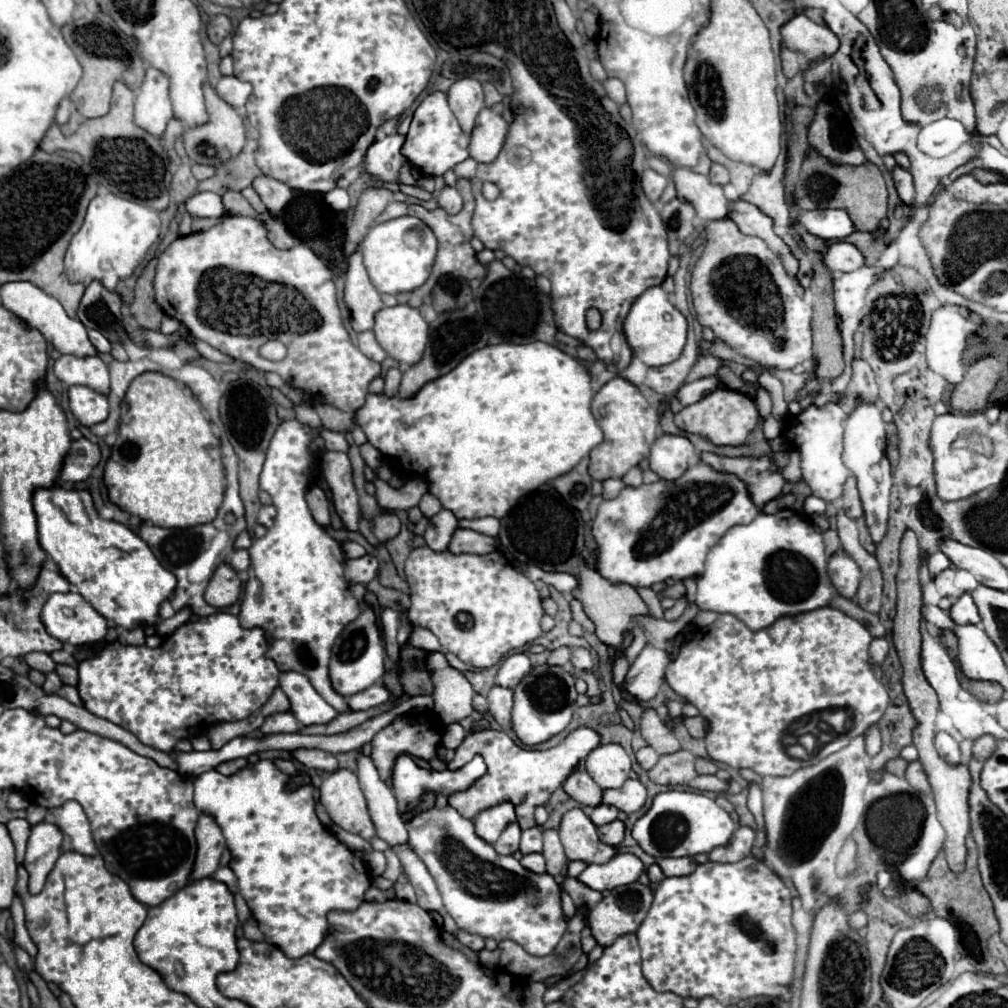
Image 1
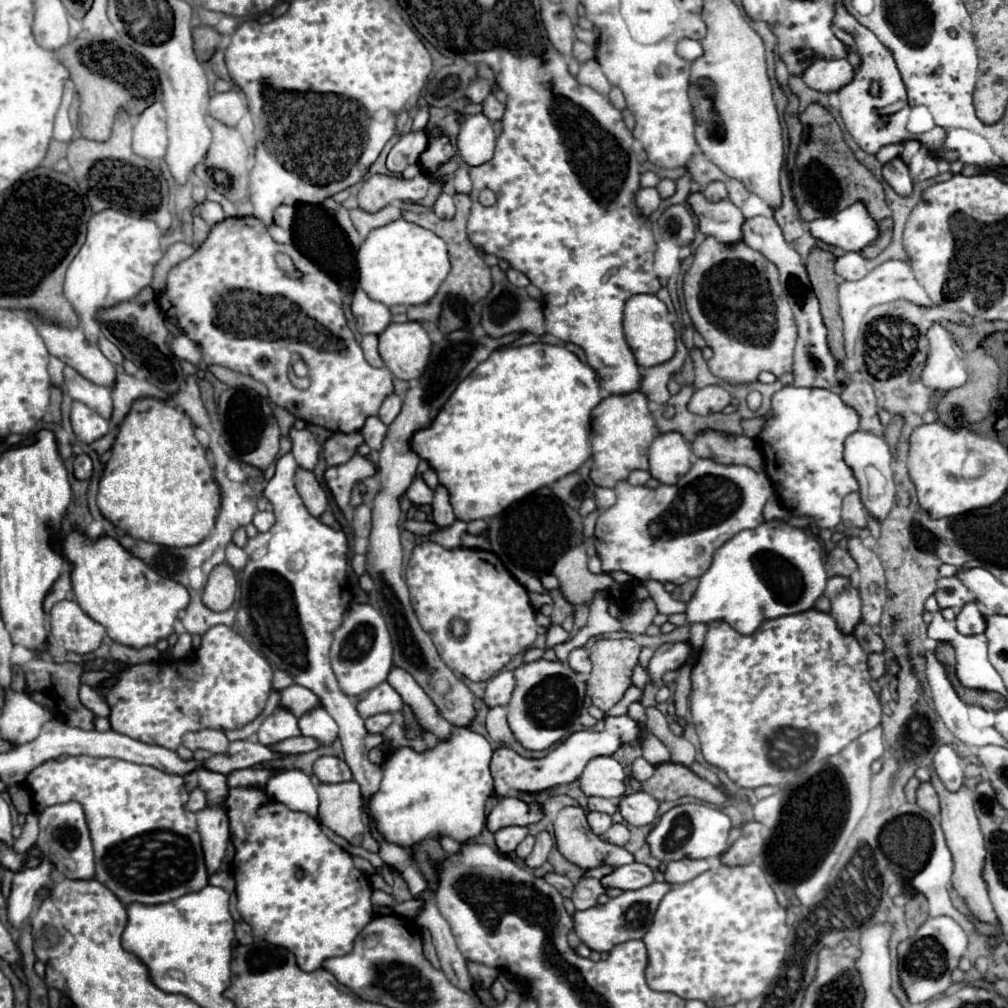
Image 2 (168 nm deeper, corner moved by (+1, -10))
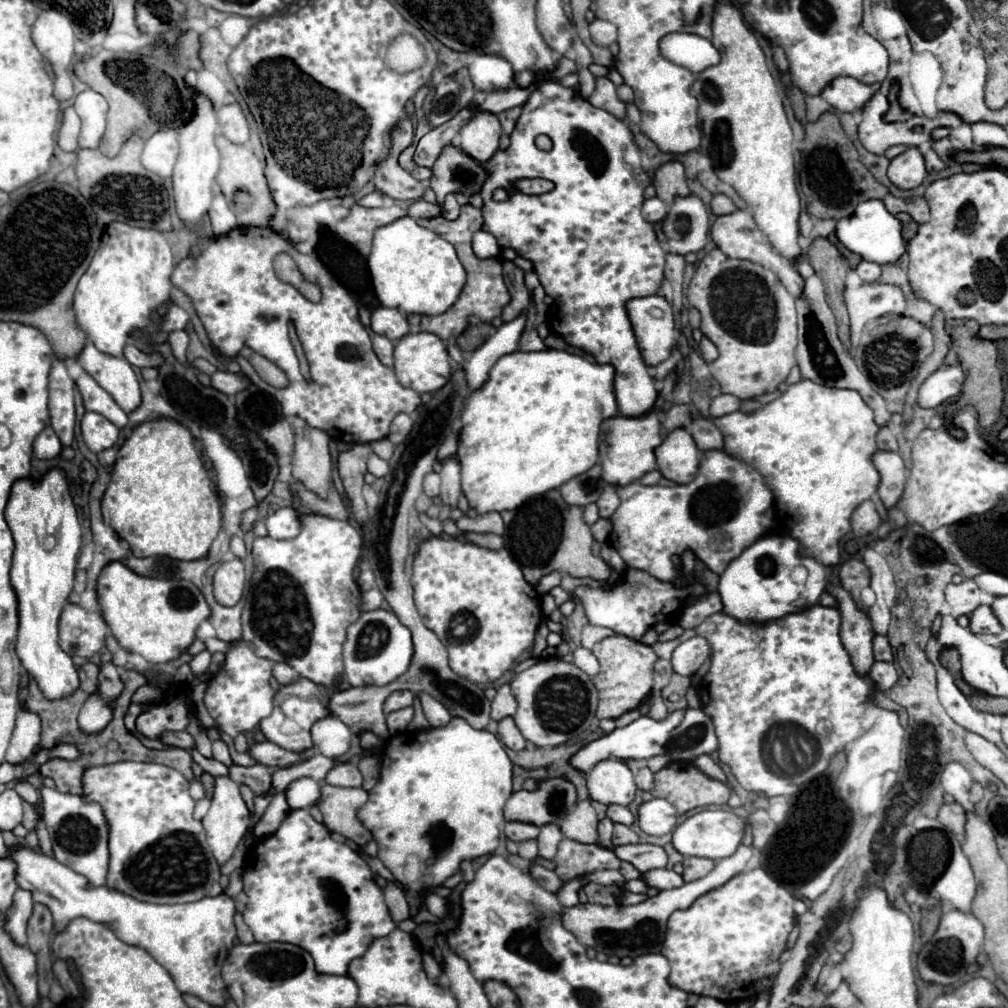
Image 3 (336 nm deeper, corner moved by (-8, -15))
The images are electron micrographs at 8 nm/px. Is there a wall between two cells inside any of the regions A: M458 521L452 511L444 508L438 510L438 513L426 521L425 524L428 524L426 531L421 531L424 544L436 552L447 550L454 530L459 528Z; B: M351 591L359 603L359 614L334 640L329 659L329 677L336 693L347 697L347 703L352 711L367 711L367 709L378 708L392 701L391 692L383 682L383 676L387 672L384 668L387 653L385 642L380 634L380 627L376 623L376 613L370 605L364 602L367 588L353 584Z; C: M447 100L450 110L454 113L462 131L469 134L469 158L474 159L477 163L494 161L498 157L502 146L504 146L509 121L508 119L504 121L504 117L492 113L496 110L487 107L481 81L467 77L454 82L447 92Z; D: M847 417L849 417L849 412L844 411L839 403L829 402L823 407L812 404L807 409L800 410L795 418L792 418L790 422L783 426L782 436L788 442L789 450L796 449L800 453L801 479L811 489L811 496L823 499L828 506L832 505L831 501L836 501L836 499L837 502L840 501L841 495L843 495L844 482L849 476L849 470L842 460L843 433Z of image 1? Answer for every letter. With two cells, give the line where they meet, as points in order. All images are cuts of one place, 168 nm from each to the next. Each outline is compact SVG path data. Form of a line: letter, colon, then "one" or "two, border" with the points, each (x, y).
A: one
B: two, border (382, 680), (378, 679), (366, 688), (354, 692), (347, 697)
C: two, border (486, 107), (484, 106), (477, 113), (469, 133)
D: one

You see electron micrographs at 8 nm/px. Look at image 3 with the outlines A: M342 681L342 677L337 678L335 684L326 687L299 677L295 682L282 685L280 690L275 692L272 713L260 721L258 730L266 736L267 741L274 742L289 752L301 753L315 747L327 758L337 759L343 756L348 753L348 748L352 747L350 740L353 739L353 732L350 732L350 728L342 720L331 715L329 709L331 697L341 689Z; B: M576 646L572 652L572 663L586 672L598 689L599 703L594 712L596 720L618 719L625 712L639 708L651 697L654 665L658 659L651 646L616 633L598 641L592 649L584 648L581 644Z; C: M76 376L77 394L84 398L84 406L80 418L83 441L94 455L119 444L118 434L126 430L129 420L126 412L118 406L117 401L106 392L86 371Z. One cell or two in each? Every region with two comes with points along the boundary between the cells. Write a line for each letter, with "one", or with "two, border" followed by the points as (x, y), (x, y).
A: two, border (330, 715), (318, 719), (311, 726), (310, 737), (313, 746)
B: two, border (592, 649), (591, 651), (598, 663), (598, 671), (593, 679)
C: two, border (84, 411), (100, 413), (109, 419), (120, 431)

